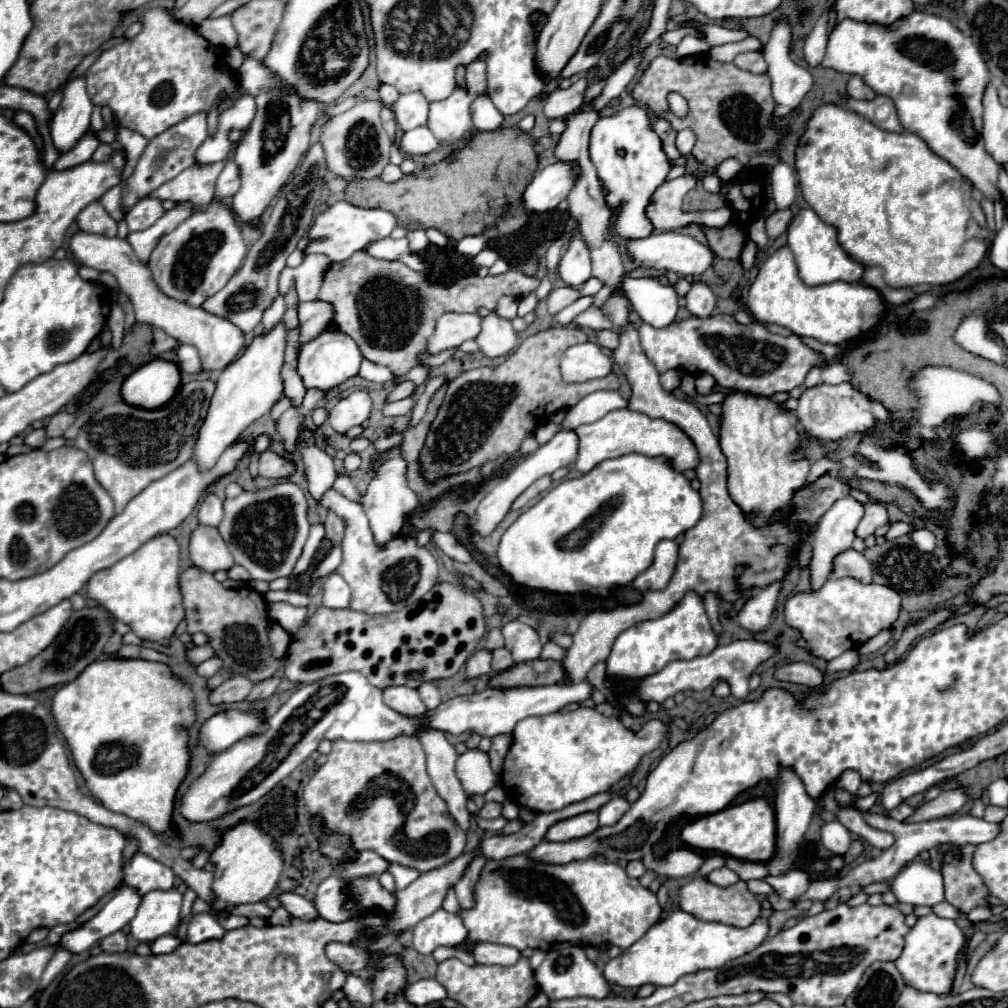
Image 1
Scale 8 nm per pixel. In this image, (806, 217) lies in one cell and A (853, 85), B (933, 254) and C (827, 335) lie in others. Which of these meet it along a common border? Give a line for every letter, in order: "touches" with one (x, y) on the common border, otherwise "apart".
A: apart
B: touches (837, 235)
C: touches (818, 284)

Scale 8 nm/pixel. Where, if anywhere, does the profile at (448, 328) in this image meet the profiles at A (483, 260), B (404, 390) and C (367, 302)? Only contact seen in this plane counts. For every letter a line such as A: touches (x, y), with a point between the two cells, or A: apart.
A: apart
B: apart
C: touches (435, 324)

